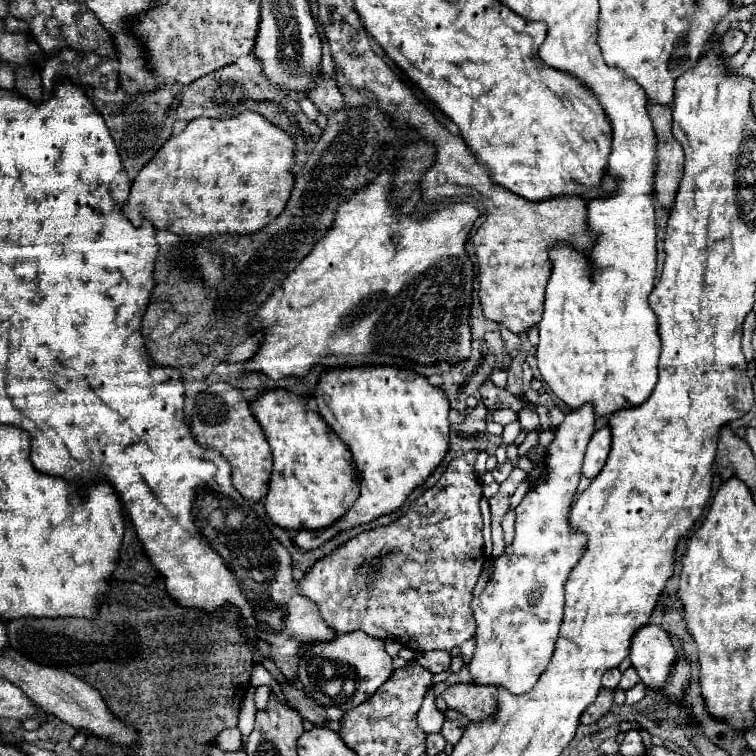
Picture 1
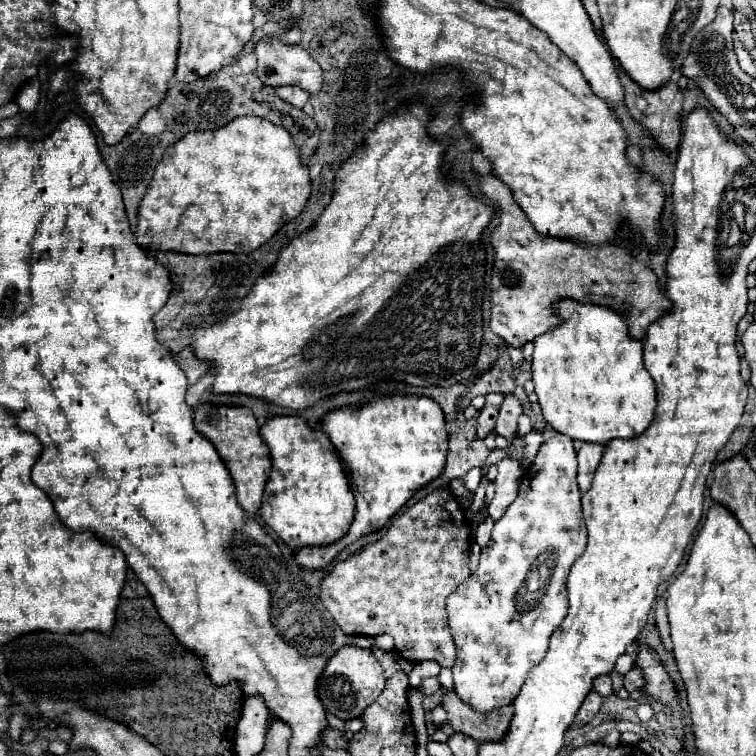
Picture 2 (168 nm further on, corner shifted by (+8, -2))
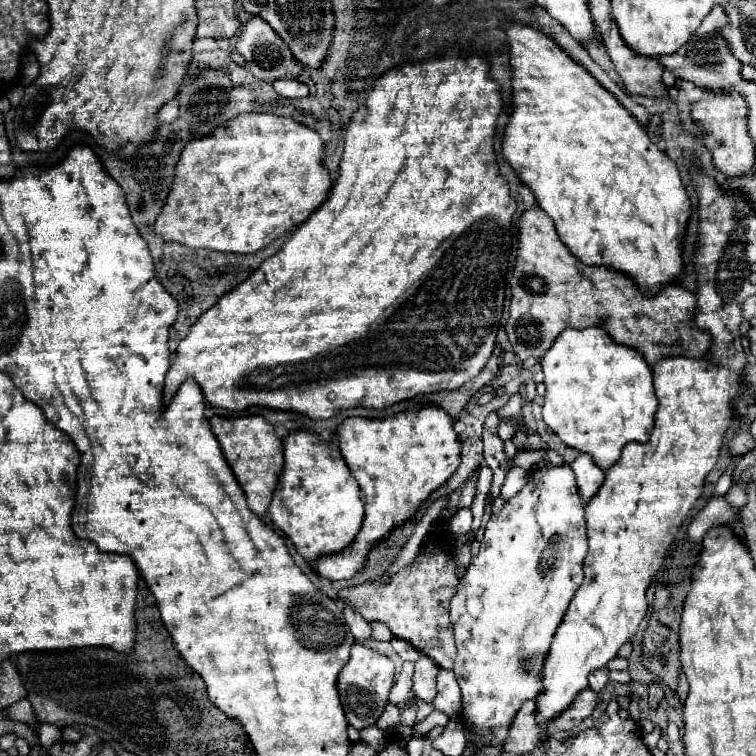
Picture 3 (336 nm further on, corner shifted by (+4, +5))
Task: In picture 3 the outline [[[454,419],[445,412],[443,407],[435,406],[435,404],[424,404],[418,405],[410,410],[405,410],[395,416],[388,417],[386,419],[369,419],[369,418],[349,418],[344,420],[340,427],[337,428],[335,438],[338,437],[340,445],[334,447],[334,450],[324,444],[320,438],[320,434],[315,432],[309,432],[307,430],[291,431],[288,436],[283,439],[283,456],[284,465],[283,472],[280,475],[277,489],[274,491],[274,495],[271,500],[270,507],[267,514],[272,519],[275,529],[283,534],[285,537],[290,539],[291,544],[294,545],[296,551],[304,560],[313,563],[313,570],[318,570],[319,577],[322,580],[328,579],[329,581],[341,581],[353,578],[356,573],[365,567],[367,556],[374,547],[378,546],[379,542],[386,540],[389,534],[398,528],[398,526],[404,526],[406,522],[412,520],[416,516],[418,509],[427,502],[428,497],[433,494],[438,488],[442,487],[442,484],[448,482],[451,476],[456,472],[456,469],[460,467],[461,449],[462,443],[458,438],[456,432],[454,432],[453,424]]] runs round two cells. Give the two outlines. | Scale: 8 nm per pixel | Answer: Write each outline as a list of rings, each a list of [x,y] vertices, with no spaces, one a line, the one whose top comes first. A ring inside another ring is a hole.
[[[424,404],[383,420],[348,417],[340,424],[335,435],[340,440],[337,448],[360,486],[365,517],[350,546],[313,562],[320,579],[341,581],[360,573],[370,551],[386,540],[394,528],[412,520],[428,497],[450,480],[460,467],[462,449],[452,428],[454,421],[443,407]]]
[[[307,430],[291,431],[283,439],[283,472],[271,500],[267,514],[275,529],[290,539],[304,560],[313,563],[330,554],[338,554],[352,544],[365,517],[365,502],[356,479],[352,477],[341,451],[334,450],[320,440],[322,436]]]

